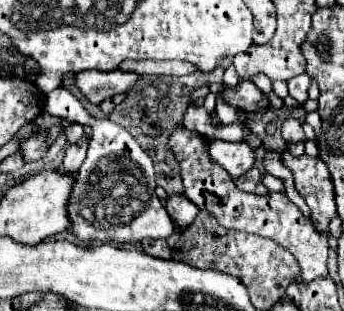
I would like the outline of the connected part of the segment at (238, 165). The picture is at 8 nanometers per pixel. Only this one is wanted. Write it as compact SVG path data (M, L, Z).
M212 139L208 153L210 159L218 163L222 169L226 169L232 179L238 179L240 175L244 175L244 171L254 167L254 153L244 141L232 143L222 139Z

